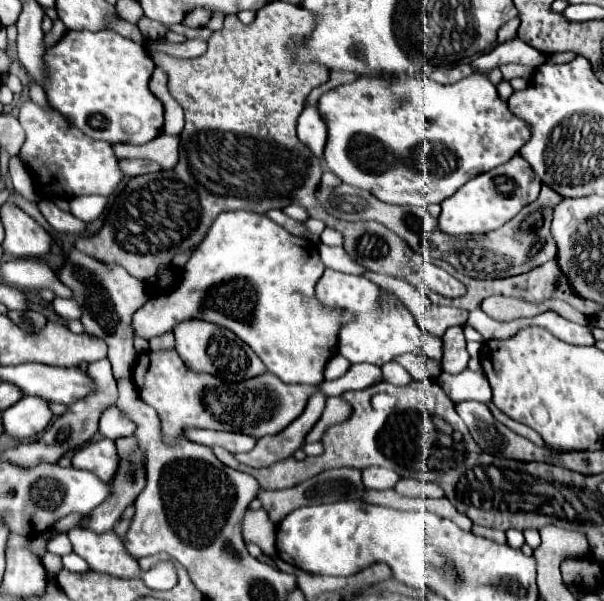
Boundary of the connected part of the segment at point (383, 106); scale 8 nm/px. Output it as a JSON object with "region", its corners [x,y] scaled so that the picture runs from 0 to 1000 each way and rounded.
{"region":[[[848,63],[848,67],[838,67],[831,73],[821,73],[808,90],[798,90],[791,93],[788,100],[781,100],[781,123],[772,126],[768,133],[755,136],[755,140],[742,140],[742,143],[732,143],[732,140],[722,140],[715,136],[712,130],[675,130],[675,126],[666,126],[666,130],[593,130],[586,133],[583,140],[570,140],[570,143],[560,143],[540,156],[530,160],[526,166],[526,186],[543,213],[543,233],[540,233],[540,246],[536,246],[536,270],[540,276],[573,306],[583,306],[589,313],[599,313],[613,323],[619,323],[626,333],[632,336],[646,336],[646,339],[659,339],[659,343],[689,343],[705,346],[710,354],[724,363],[730,353],[730,336],[735,329],[748,326],[765,306],[772,306],[775,300],[788,296],[791,290],[798,286],[808,286],[828,273],[838,273],[854,253],[858,246],[877,230],[877,216],[874,216],[874,206],[864,203],[861,196],[854,196],[844,183],[841,183],[841,173],[831,170],[825,163],[825,153],[821,153],[821,143],[808,133],[808,116],[815,113],[825,113],[828,106],[844,106],[844,103],[854,103],[854,106],[874,106],[874,110],[894,110],[901,106],[904,93],[897,87],[891,87],[887,80],[874,77],[871,70],[858,67],[858,63]]]}

